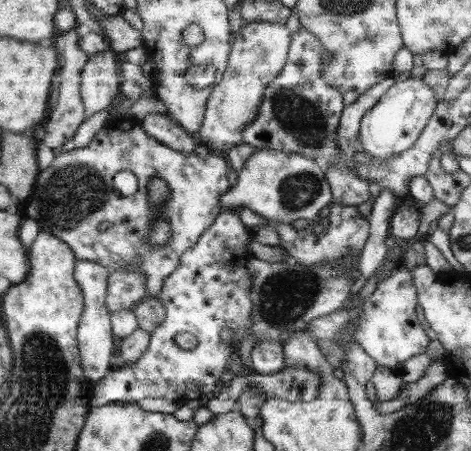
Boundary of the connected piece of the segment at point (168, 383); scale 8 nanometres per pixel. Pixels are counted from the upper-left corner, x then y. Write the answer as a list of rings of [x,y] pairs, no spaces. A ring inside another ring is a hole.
[[[228,209],[224,213],[220,213],[212,223],[212,226],[208,227],[208,230],[204,231],[204,234],[200,236],[198,242],[196,242],[196,246],[192,246],[192,250],[184,251],[182,254],[182,258],[180,258],[180,266],[172,272],[172,275],[166,278],[166,282],[164,282],[164,290],[162,290],[162,294],[160,294],[159,299],[162,301],[164,305],[164,310],[166,310],[166,320],[152,332],[150,335],[150,342],[149,345],[146,347],[146,350],[142,353],[140,358],[136,359],[136,362],[127,363],[124,368],[116,368],[111,369],[106,373],[104,378],[101,378],[100,382],[96,383],[93,386],[92,392],[92,399],[91,399],[91,406],[92,407],[99,407],[104,406],[108,403],[129,403],[132,401],[133,403],[138,402],[139,400],[146,399],[146,398],[162,398],[168,399],[175,402],[188,402],[194,399],[208,399],[210,400],[216,390],[218,390],[218,386],[221,382],[220,376],[229,370],[229,358],[231,358],[231,344],[227,343],[225,340],[221,339],[220,331],[226,327],[230,327],[233,332],[233,342],[238,344],[238,349],[241,344],[241,339],[247,334],[248,329],[250,329],[250,315],[252,315],[252,306],[253,302],[248,295],[250,295],[250,278],[248,278],[248,260],[252,257],[250,254],[250,250],[248,250],[248,244],[252,239],[252,232],[248,231],[247,226],[244,226],[244,223],[240,220],[239,212],[237,210]],[[180,332],[190,332],[192,336],[196,336],[196,340],[198,344],[194,349],[182,349],[176,343],[174,343],[173,338],[176,334]]]

